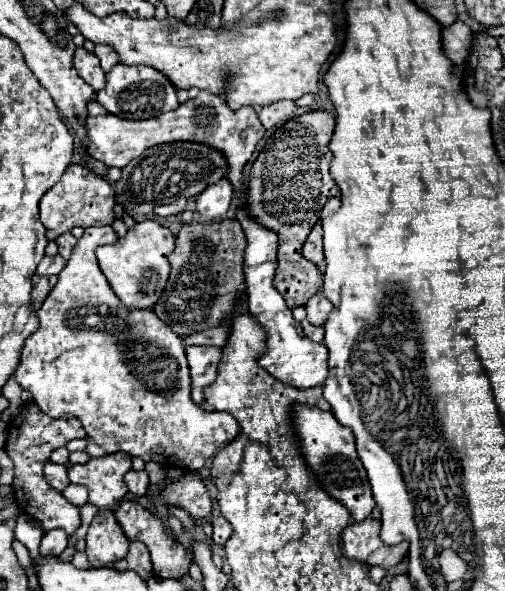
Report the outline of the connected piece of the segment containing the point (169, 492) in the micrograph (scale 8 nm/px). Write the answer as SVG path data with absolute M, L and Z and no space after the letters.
M185 474L181 480L169 484L161 492L161 500L183 508L193 518L207 518L211 514L209 492L197 474Z

